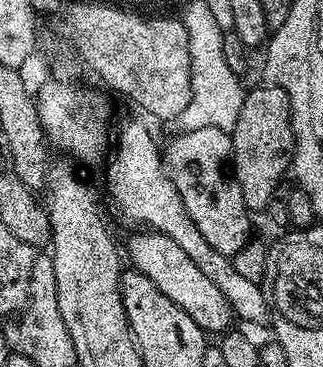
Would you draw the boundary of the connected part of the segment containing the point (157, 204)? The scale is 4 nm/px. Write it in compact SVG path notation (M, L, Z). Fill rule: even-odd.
M127 120L120 126L119 141L116 144L114 141L113 151L106 161L107 192L120 218L173 238L173 242L177 242L177 246L189 254L189 259L217 285L217 290L225 294L225 302L229 302L232 313L238 319L240 316L251 324L266 325L269 320L266 291L260 285L249 282L249 278L237 274L231 265L231 257L221 254L221 250L213 250L201 230L197 230L197 224L189 218L189 210L185 210L185 202L181 202L181 194L177 194L177 186L173 186L173 178L167 173L160 145L155 145L147 129L148 121L143 120Z

